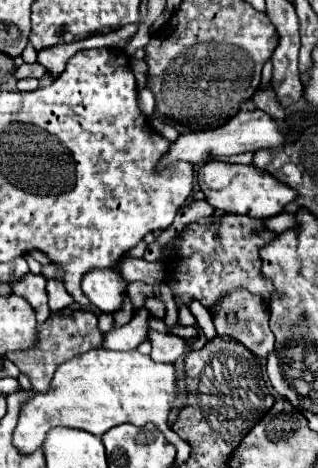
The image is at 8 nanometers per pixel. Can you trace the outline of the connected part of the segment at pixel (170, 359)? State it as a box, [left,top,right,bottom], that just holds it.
[149,331,189,363]

